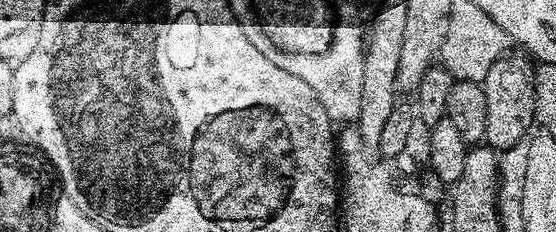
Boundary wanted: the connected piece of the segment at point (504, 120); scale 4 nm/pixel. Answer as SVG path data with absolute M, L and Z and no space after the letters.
M504 55L489 67L489 75L481 82L485 91L487 105L487 125L485 126L485 141L496 151L506 151L513 148L531 130L535 122L535 70L532 58L511 57Z

